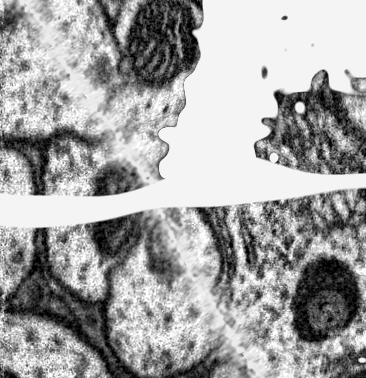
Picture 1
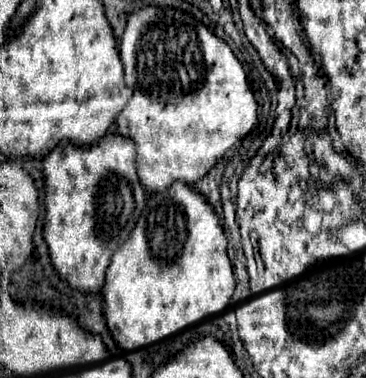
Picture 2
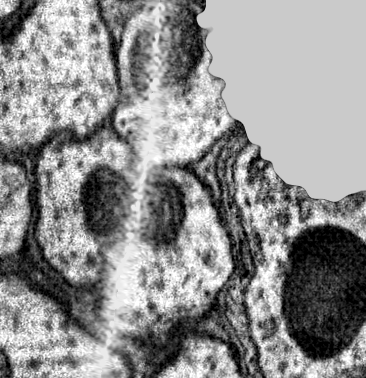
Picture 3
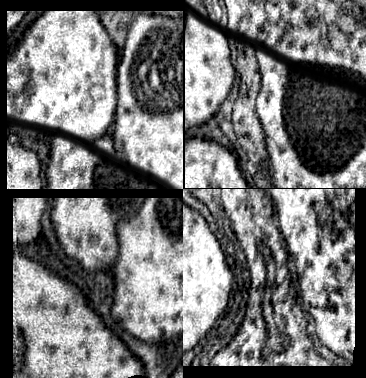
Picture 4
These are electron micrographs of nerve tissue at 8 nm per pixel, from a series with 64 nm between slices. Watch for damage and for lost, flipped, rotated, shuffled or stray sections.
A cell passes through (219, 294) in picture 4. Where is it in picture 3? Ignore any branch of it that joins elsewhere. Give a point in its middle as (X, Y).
(185, 83)

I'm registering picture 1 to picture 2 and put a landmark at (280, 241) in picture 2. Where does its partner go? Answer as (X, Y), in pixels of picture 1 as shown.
(272, 240)

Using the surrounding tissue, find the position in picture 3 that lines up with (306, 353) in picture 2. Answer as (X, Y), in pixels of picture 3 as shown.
(313, 354)

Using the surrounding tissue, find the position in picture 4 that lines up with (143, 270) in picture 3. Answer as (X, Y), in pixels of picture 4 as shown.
(164, 271)

